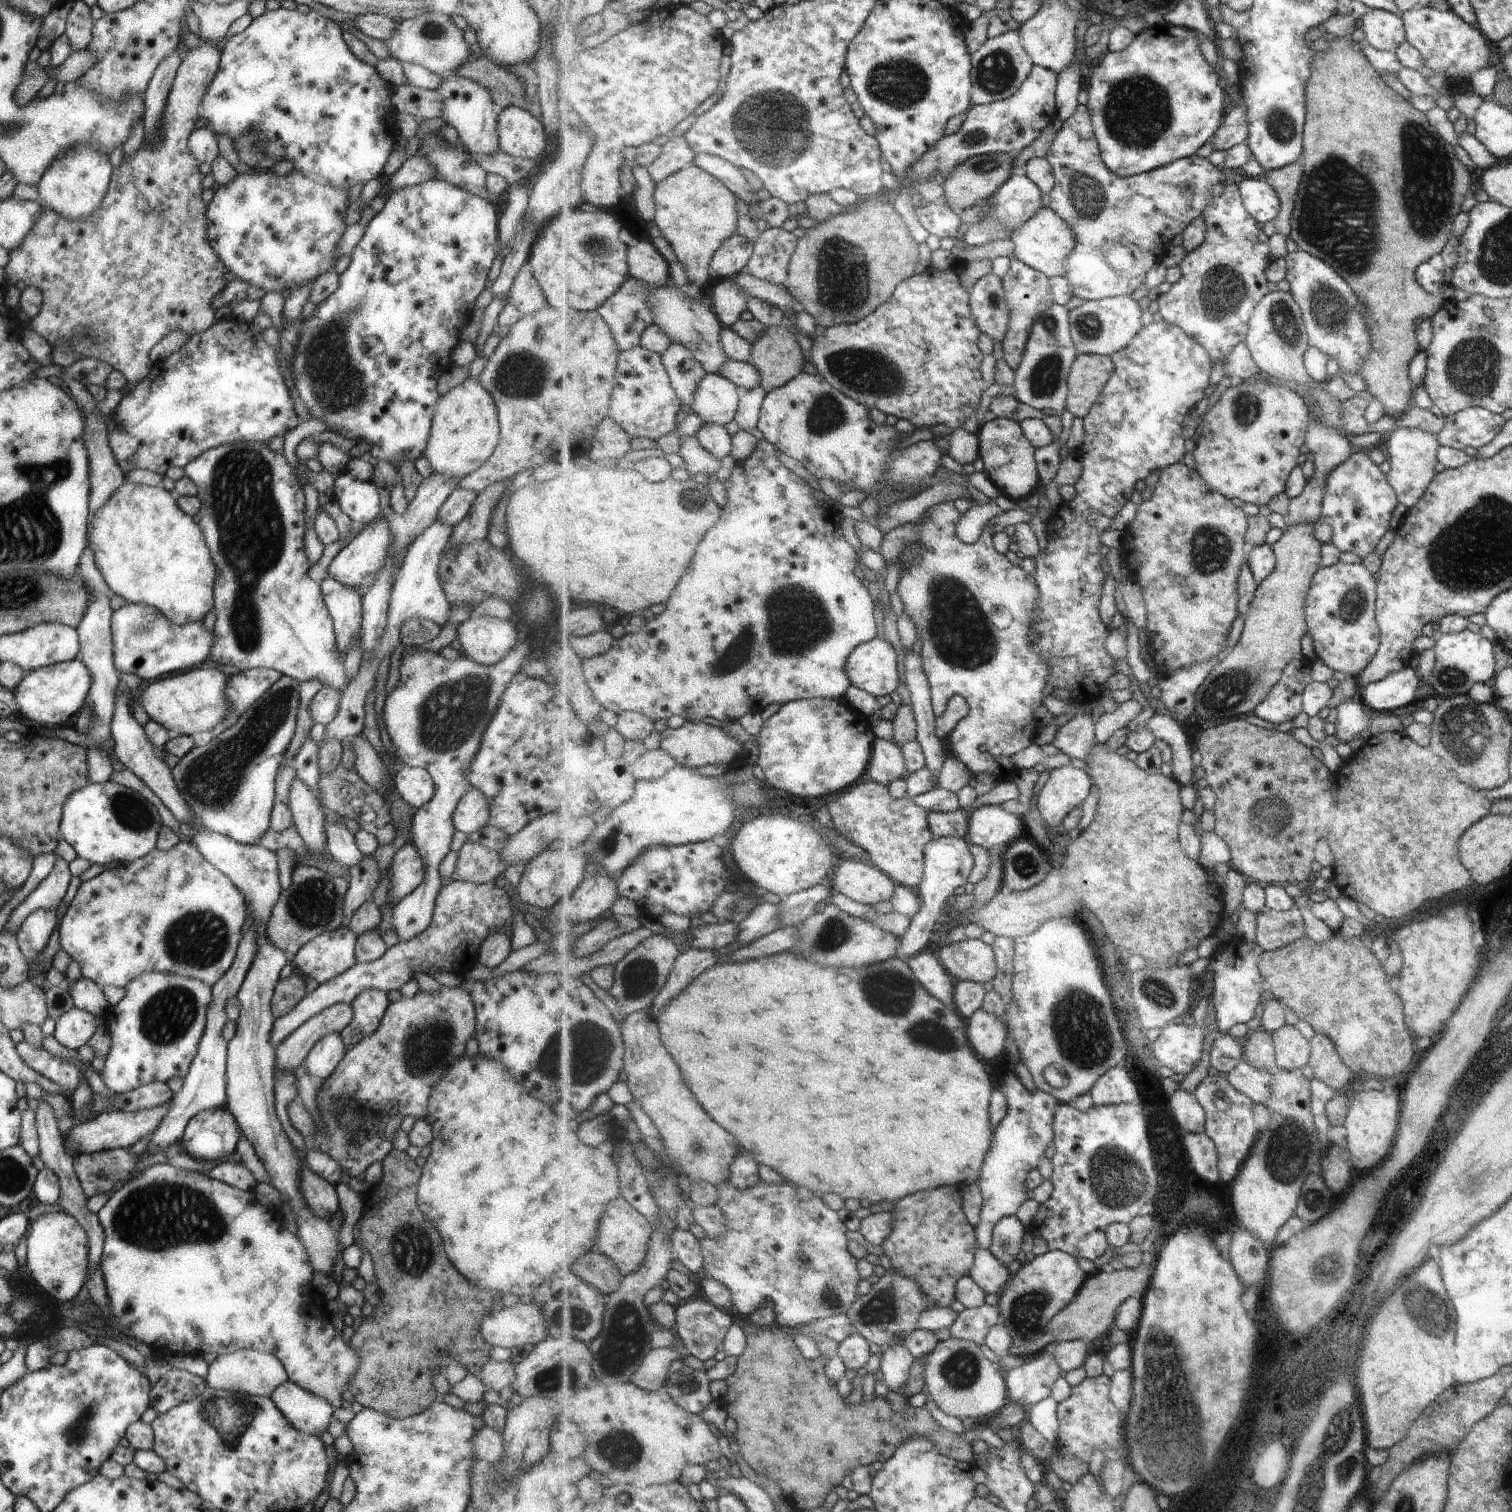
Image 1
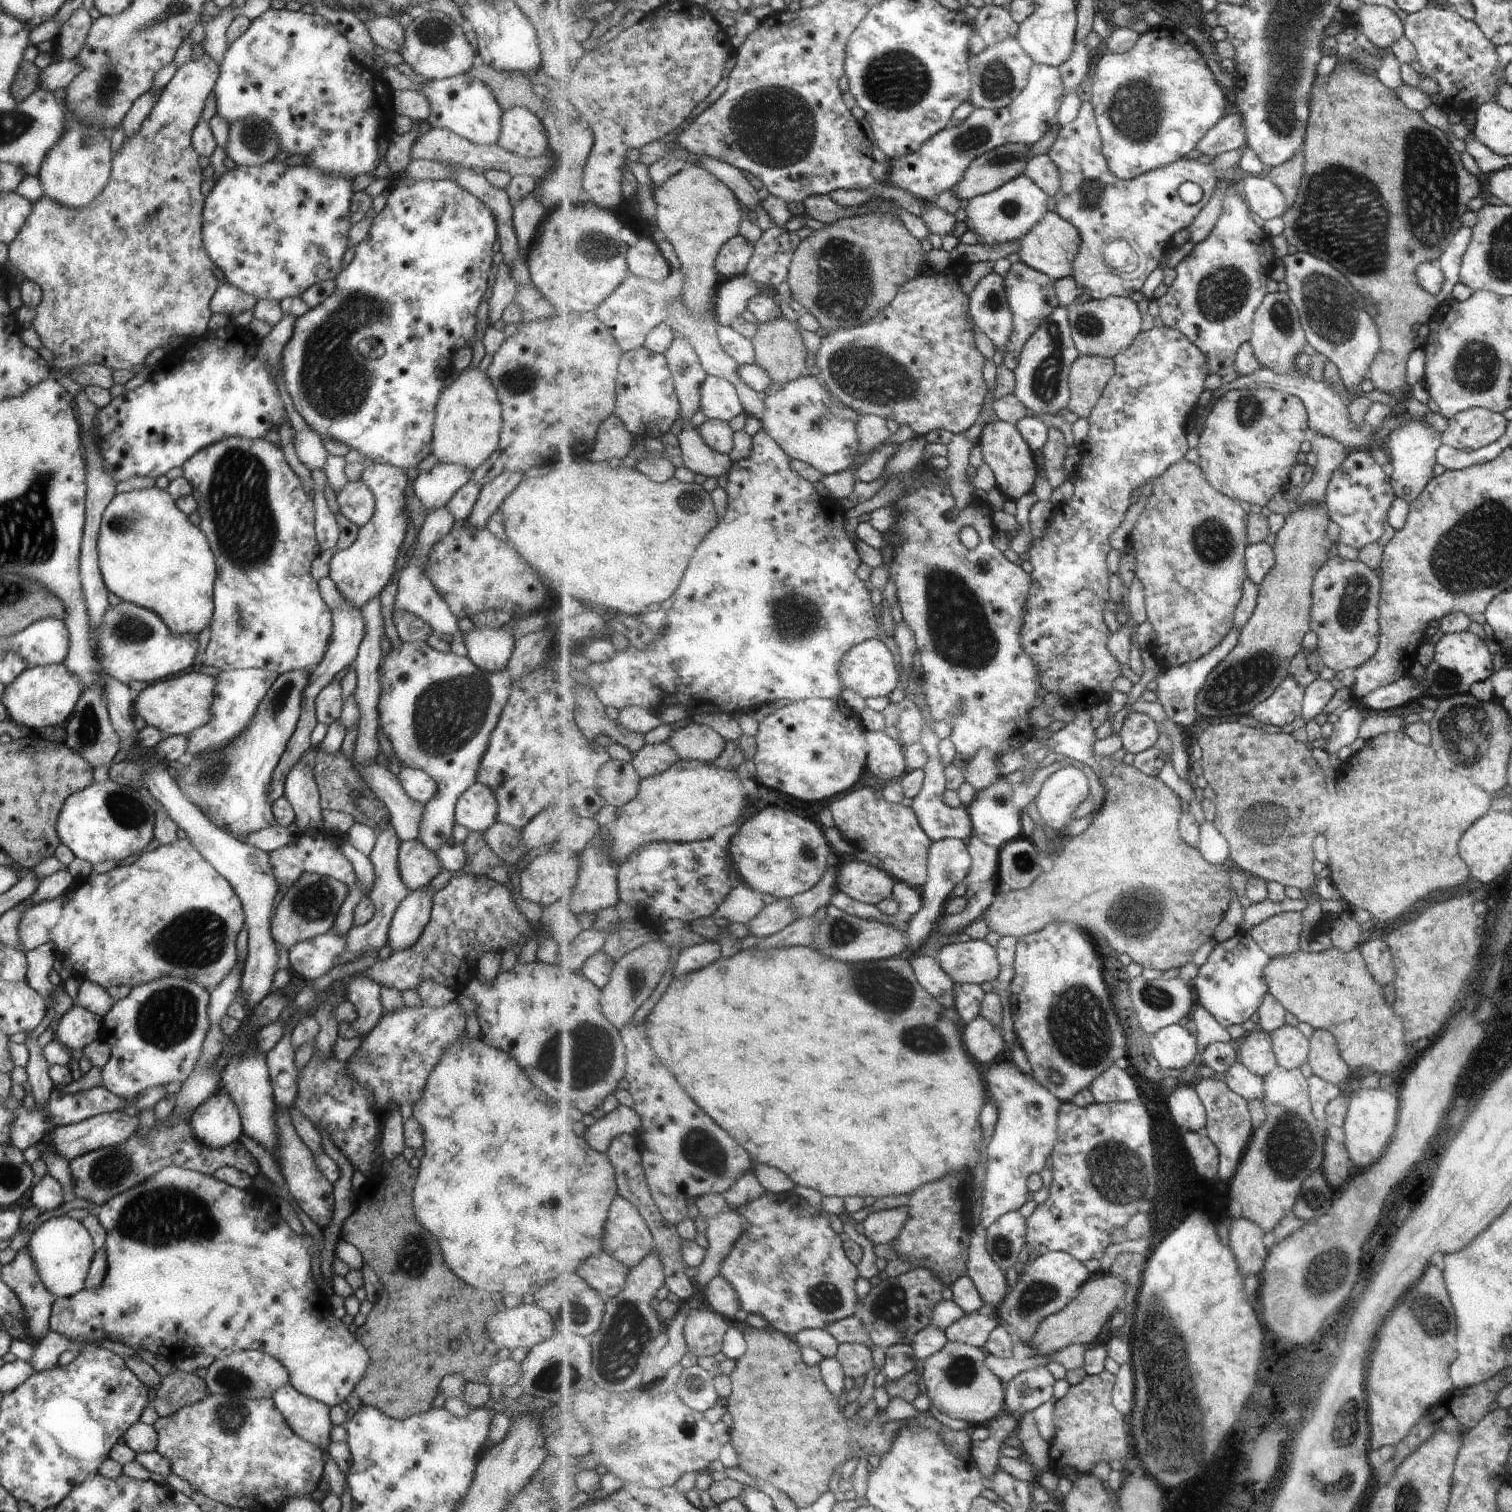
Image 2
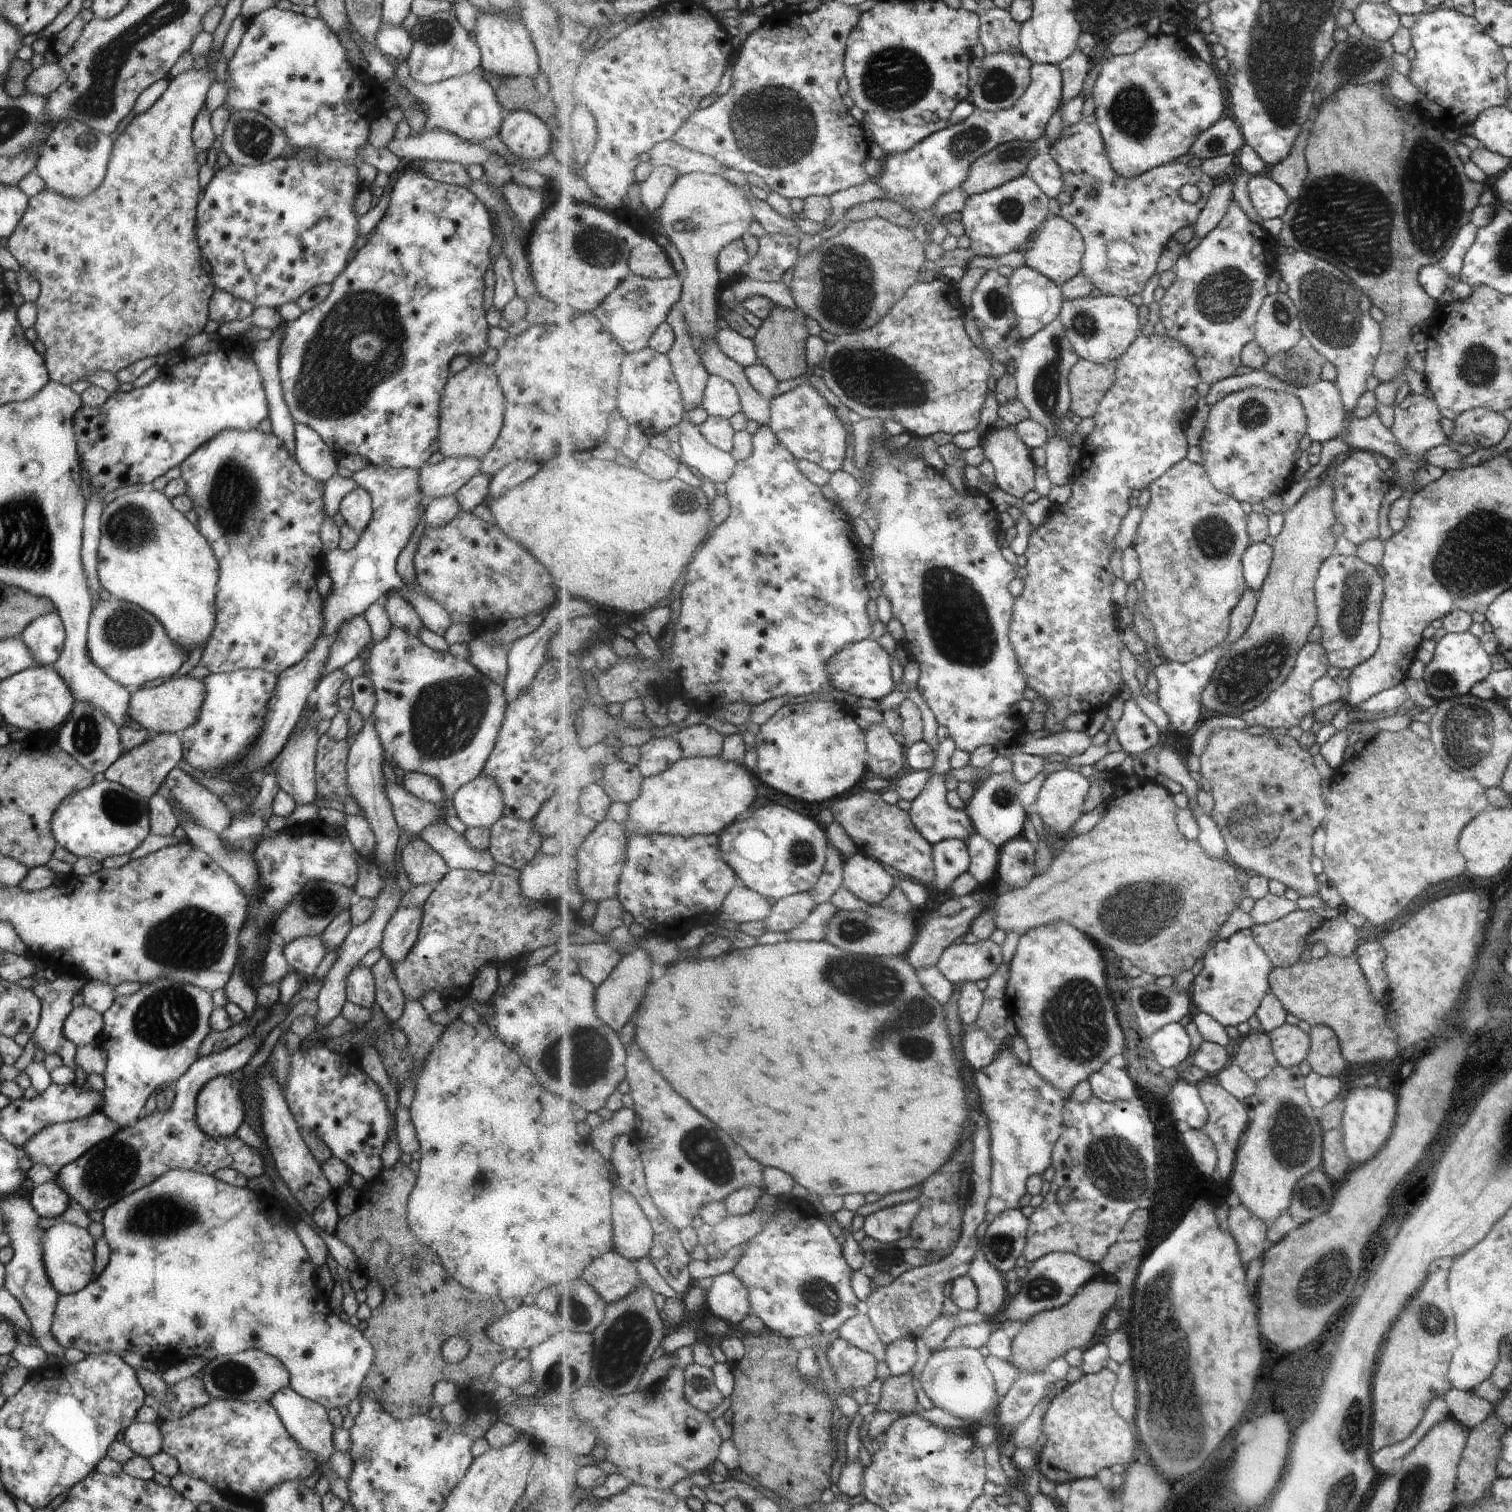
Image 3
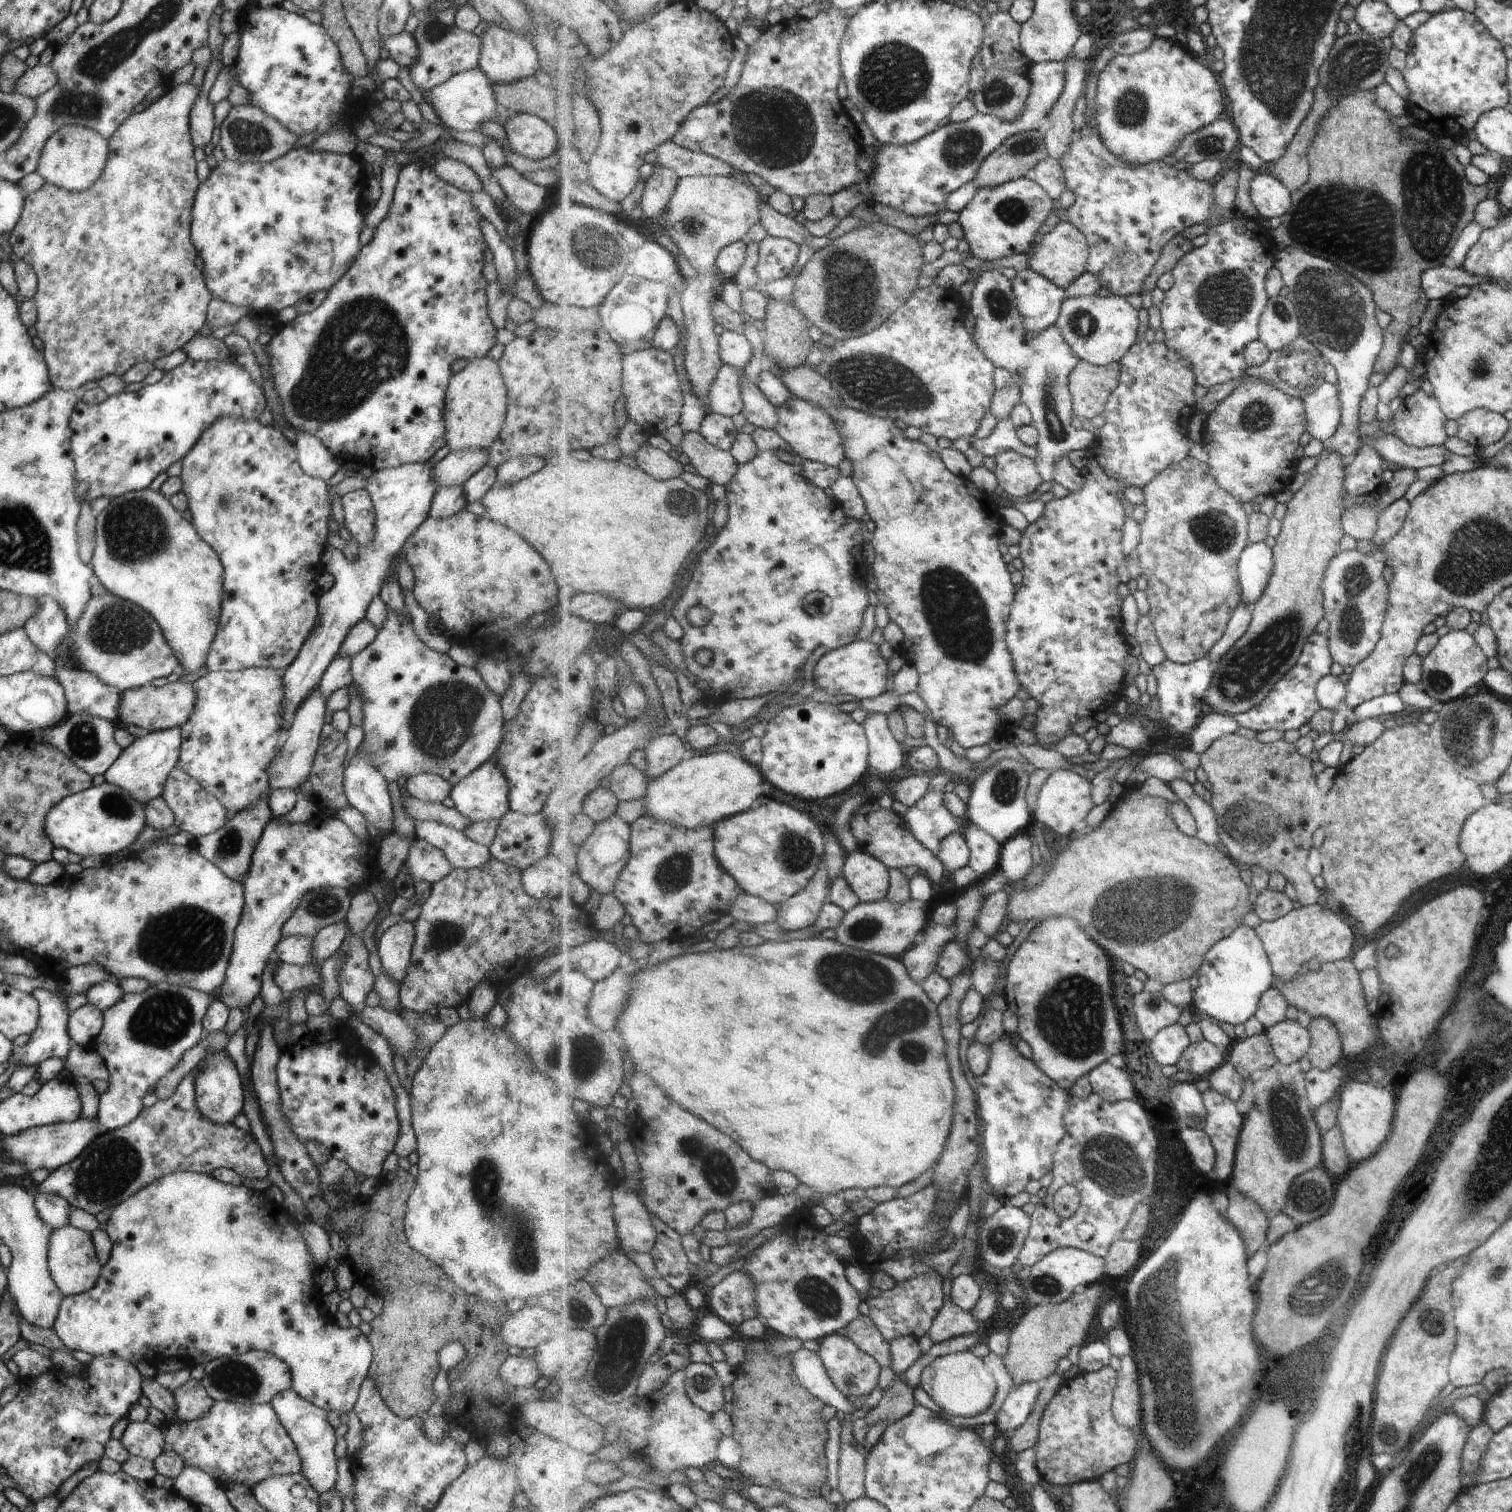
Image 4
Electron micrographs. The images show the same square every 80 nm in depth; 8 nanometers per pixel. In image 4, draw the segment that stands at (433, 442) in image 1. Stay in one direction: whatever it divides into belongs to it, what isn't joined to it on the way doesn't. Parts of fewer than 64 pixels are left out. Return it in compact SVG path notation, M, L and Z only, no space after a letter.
M485 355L470 360L463 370L449 377L444 392L443 412L444 442L452 450L487 449L497 436L506 415L506 386L504 385L498 364Z

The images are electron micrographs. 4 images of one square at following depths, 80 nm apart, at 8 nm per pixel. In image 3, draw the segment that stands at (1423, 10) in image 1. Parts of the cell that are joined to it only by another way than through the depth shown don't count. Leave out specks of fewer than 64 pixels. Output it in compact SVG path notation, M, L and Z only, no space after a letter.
M1453 8L1425 11L1408 31L1415 52L1408 81L1418 92L1415 105L1431 126L1442 132L1447 128L1469 130L1482 110L1506 104L1506 62L1500 46L1472 16Z

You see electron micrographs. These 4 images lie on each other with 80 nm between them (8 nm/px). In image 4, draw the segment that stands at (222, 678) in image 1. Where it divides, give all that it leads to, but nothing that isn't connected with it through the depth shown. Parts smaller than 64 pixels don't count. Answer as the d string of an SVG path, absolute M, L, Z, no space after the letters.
M176 680L158 688L150 684L143 684L134 689L120 692L117 722L124 726L133 724L133 726L147 730L147 733L174 726L179 727L187 720L194 705L194 700L195 689L192 683Z

